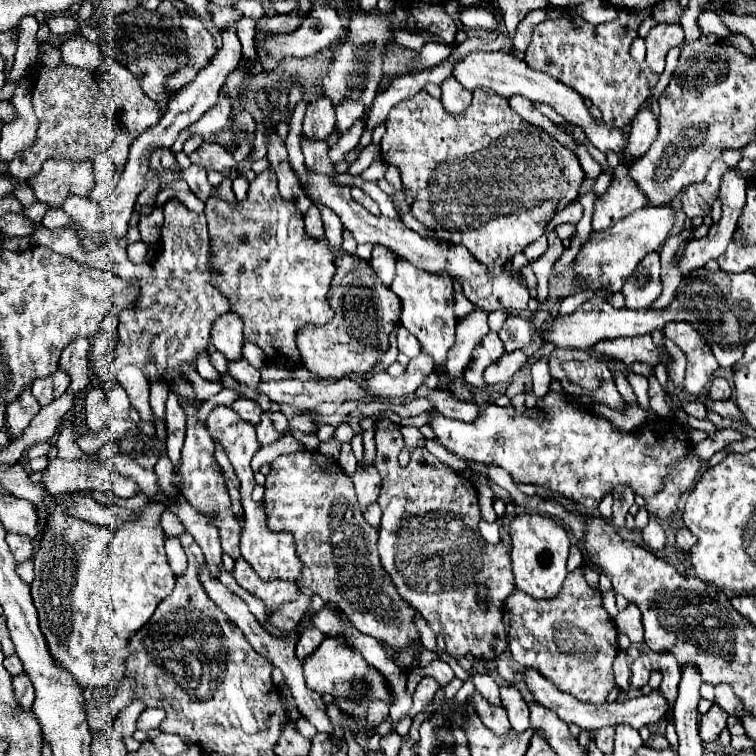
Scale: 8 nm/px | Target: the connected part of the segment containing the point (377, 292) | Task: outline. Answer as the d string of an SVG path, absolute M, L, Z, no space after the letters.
M341 253L339 257L335 255L335 275L333 275L327 299L329 299L333 311L339 315L339 321L329 321L327 325L303 325L297 331L295 341L297 341L297 349L301 353L303 365L321 377L343 377L345 373L351 373L351 371L367 373L389 347L387 337L389 337L395 321L399 321L399 297L395 297L395 293L379 281L379 277L377 277L375 269L371 269L369 261Z

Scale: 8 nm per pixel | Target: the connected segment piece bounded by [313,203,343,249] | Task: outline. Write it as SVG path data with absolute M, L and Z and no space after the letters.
M313 203L319 213L321 213L321 219L325 223L325 235L329 239L329 245L339 249L341 247L341 231L343 231L343 223L335 217L335 213L331 209L327 209L327 205L321 205L321 203Z

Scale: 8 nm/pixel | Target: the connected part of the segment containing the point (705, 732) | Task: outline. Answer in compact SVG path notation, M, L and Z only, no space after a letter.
M709 711L699 721L699 733L701 733L703 741L707 741L707 743L717 741L719 739L719 733L723 729L725 729L725 711L721 711L721 713Z

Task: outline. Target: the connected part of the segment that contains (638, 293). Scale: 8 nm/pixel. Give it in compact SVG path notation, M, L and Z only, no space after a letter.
M657 251L639 261L635 273L627 279L621 293L625 295L625 305L631 309L651 307L651 303L661 295L661 267Z

